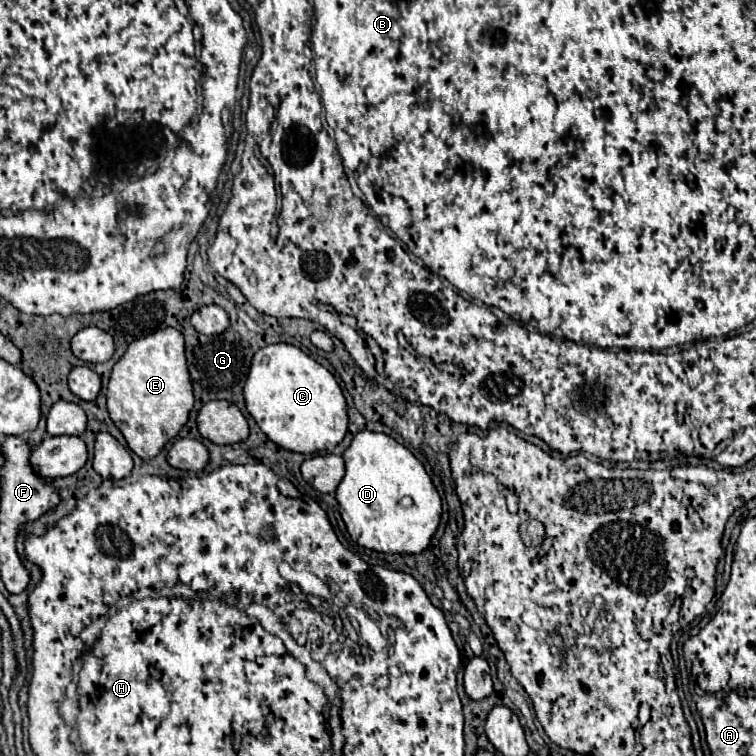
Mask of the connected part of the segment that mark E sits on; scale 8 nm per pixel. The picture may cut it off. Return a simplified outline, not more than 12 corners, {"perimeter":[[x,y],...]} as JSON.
{"perimeter":[[180,330],[114,364],[110,418],[142,460],[184,428],[194,390]]}

